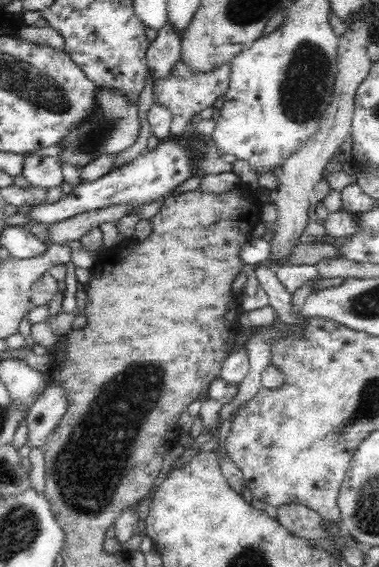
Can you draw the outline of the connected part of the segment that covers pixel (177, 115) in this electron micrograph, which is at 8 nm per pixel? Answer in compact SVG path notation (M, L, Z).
M179 61L169 78L157 81L154 84L153 103L167 106L173 116L165 140L177 139L185 131L187 120L190 120L191 116L213 104L219 95L226 92L229 83L229 71L231 71L229 70L229 64L226 64L220 66L220 69L209 71L207 74L199 74L199 71L193 74L187 66L183 66L183 62Z

